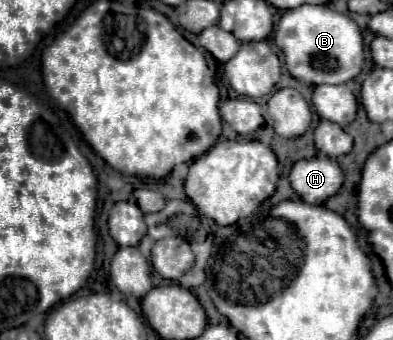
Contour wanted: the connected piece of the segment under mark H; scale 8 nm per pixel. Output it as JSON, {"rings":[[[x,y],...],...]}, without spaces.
{"rings":[[[318,152],[312,159],[296,161],[288,179],[300,199],[312,205],[322,205],[328,197],[338,193],[344,175],[334,159]]]}

